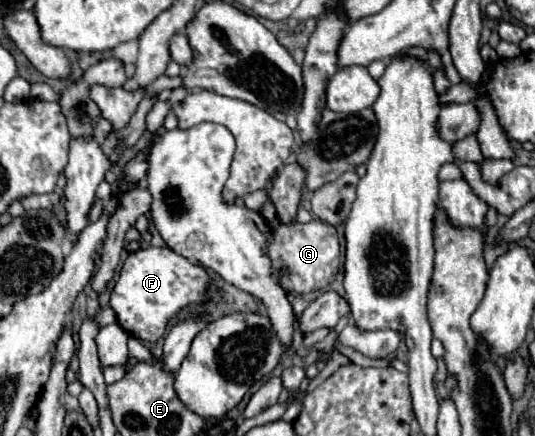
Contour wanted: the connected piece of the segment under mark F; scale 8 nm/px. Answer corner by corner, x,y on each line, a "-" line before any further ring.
143,247
141,251
129,255
123,263
109,303
117,315
117,323
129,335
155,343
165,335
167,321
179,311
179,307
205,299
207,285
209,277
203,267
189,263
169,247

